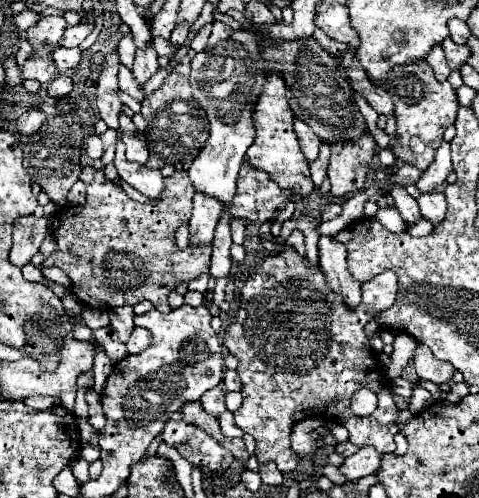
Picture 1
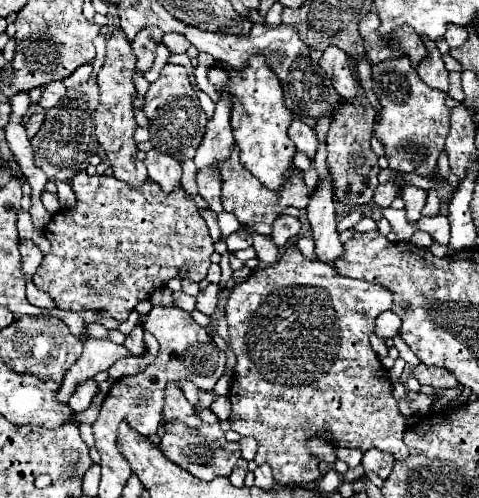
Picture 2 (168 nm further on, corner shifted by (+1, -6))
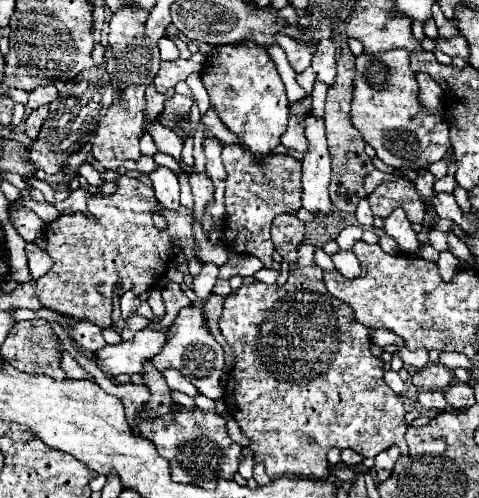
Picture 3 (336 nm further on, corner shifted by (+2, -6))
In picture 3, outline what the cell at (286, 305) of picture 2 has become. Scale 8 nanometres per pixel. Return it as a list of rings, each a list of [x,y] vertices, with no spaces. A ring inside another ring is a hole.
[[[300,244],[300,250],[298,250],[298,262],[296,266],[290,268],[290,276],[286,280],[286,284],[278,286],[278,284],[264,284],[264,282],[252,282],[250,286],[240,286],[236,292],[232,292],[226,300],[224,300],[224,310],[222,310],[222,316],[220,316],[220,330],[226,338],[226,342],[230,344],[234,356],[236,356],[236,362],[234,362],[234,368],[230,370],[230,376],[226,380],[226,392],[224,392],[224,404],[226,404],[226,412],[230,412],[228,416],[234,418],[242,430],[242,434],[250,440],[250,446],[248,450],[252,452],[254,456],[254,462],[256,464],[264,464],[266,466],[266,474],[276,480],[280,476],[290,476],[290,478],[326,478],[328,476],[328,460],[326,460],[326,454],[330,452],[330,448],[352,448],[356,450],[358,454],[366,456],[366,458],[372,458],[376,456],[378,452],[382,452],[384,448],[390,448],[390,446],[402,446],[404,444],[404,434],[406,434],[406,422],[404,422],[404,416],[406,416],[406,408],[402,406],[402,402],[398,400],[398,396],[390,390],[390,386],[384,382],[384,368],[382,368],[382,360],[372,356],[370,352],[370,346],[372,346],[372,340],[368,336],[368,328],[362,326],[360,322],[356,322],[354,318],[354,312],[348,304],[340,302],[340,298],[328,294],[324,282],[322,282],[322,268],[314,262],[314,246],[310,244]]]

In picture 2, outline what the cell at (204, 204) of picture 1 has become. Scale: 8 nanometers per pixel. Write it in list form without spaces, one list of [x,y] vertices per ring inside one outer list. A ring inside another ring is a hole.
[[[215,166],[199,170],[197,186],[199,186],[199,194],[209,202],[209,208],[215,214],[223,212],[223,206],[221,206],[221,174]]]

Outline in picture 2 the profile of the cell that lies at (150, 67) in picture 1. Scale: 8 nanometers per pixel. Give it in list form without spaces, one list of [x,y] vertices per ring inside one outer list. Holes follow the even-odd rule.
[[[151,26],[151,28],[141,30],[141,32],[135,36],[135,40],[131,42],[133,52],[135,52],[135,56],[137,56],[137,68],[139,68],[141,74],[147,72],[147,70],[153,66],[155,48],[157,48],[157,44],[161,42],[163,34],[165,34],[165,32],[163,32],[161,28]]]

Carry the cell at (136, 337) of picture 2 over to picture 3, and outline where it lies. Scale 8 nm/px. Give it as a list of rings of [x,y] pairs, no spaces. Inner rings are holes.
[[[132,314],[132,316],[126,320],[126,328],[124,328],[124,332],[122,332],[122,340],[132,340],[134,334],[136,334],[138,330],[146,328],[146,326],[148,326],[148,320],[146,320],[146,318],[142,318],[142,316],[138,316],[138,314]]]

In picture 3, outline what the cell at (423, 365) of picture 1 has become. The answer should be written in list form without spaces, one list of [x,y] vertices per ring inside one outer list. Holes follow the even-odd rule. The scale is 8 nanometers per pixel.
[[[426,364],[416,370],[410,380],[420,390],[444,390],[452,382],[452,372],[442,364]]]

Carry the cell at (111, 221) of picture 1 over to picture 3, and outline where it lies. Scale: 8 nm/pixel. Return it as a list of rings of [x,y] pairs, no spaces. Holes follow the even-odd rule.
[[[126,174],[118,176],[114,194],[88,194],[86,200],[86,212],[62,214],[46,224],[46,252],[54,260],[54,266],[36,280],[36,296],[44,308],[90,320],[100,328],[110,328],[112,286],[120,278],[132,278],[132,292],[140,296],[166,274],[174,246],[180,246],[182,250],[190,248],[198,254],[192,232],[194,216],[184,206],[178,210],[164,210],[160,202],[156,202],[152,186]],[[154,214],[160,214],[166,220],[166,230],[160,230],[154,224]]]

